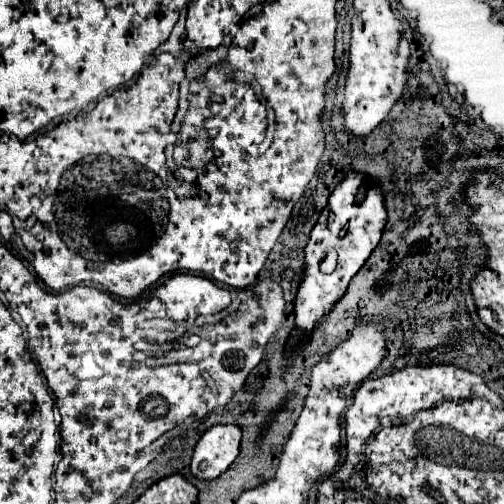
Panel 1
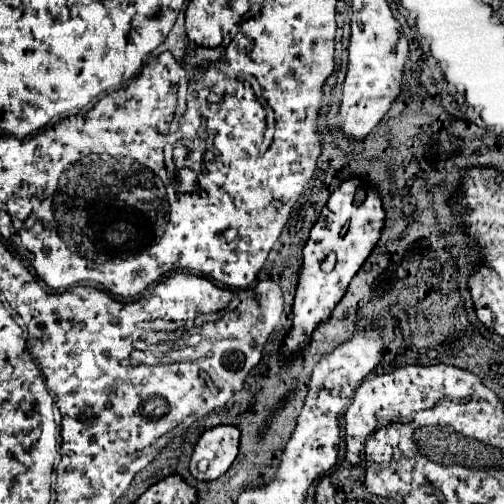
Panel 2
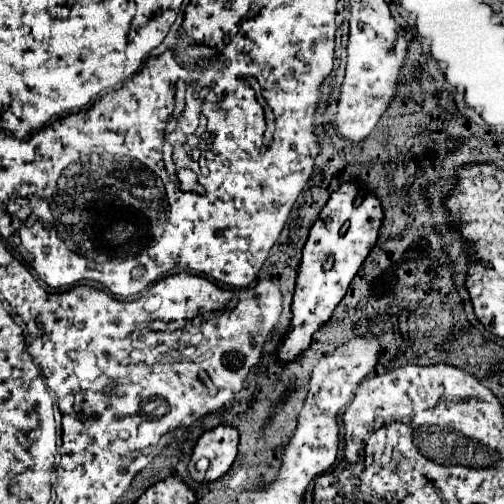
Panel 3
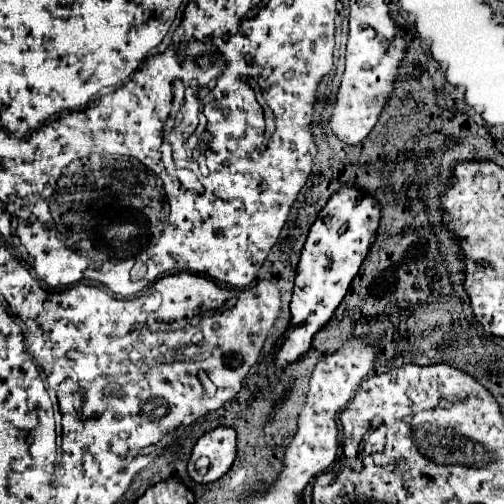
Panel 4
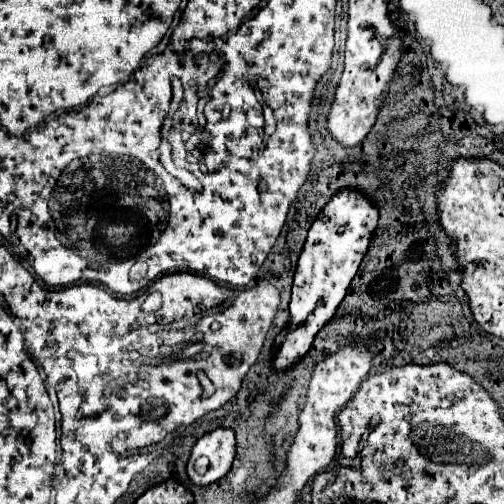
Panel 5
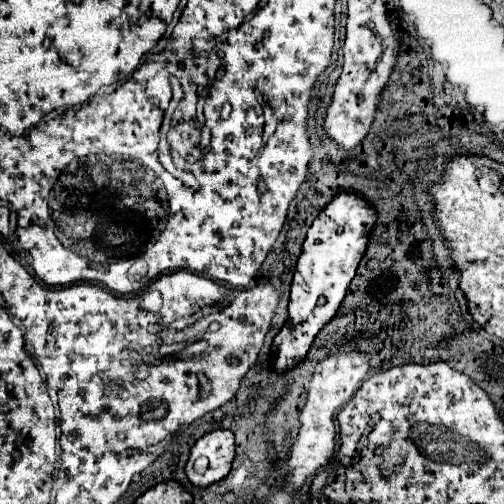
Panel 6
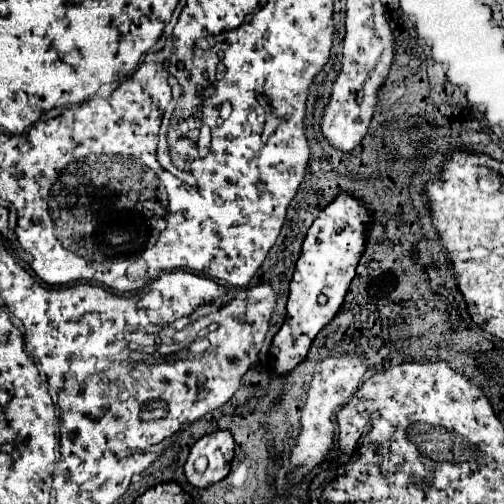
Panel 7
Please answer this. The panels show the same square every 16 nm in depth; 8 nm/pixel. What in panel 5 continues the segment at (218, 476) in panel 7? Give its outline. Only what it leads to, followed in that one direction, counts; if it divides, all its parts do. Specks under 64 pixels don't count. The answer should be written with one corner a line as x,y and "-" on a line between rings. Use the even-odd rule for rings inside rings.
216,428
212,432
206,432
192,448
188,468
186,468
188,476
194,484
200,484
200,486
212,484
212,482
216,482
228,474
234,456
236,456
236,434
234,434
234,430
-
200,456
206,456
210,460
210,466
208,466
206,474
202,474
202,476
198,476
194,472
194,462

